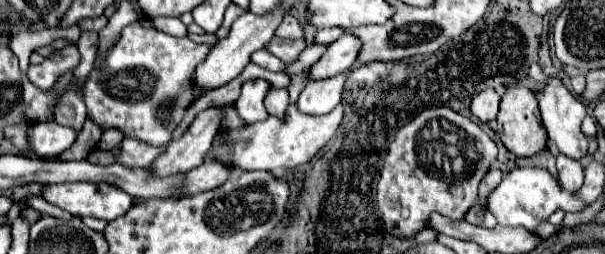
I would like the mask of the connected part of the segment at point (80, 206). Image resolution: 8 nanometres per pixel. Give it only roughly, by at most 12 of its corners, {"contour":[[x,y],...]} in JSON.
{"contour":[[48,184],[42,196],[70,214],[114,220],[134,198],[112,184]]}

